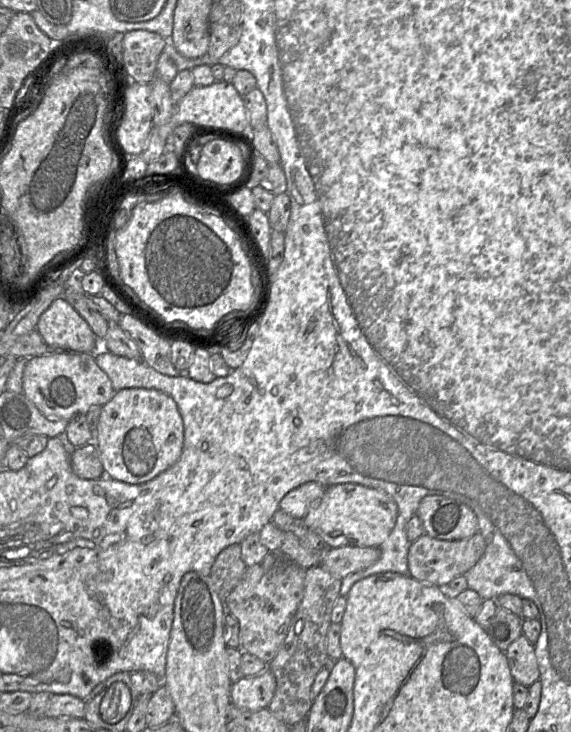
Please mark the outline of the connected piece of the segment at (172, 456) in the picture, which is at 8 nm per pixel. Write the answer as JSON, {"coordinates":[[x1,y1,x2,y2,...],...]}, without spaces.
{"coordinates":[[145,388,116,391,102,406,97,448,105,477,129,484,149,482,174,465,183,452,184,423,176,402,167,394]]}

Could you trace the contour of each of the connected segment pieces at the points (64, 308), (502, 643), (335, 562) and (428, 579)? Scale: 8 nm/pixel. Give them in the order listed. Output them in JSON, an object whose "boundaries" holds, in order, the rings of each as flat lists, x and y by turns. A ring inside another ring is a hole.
{"boundaries":[[[56,298,42,313,35,329,56,350,95,353,101,342,88,323,63,298]],[[498,607,486,632,495,646,505,653,509,645,522,635,522,622,522,618]],[[343,546,327,548,320,566,342,580,347,575,366,569,380,557,378,548]],[[480,533,460,540,439,540,424,534,410,544,408,551,408,574,423,583,440,588,456,577,464,576,481,558,486,548,484,536]]]}

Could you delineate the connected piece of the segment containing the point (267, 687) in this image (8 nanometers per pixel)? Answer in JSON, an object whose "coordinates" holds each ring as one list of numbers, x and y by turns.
{"coordinates":[[266,668,256,676,242,677,231,687,231,703,242,710,257,711,267,708,276,689,276,679]]}

